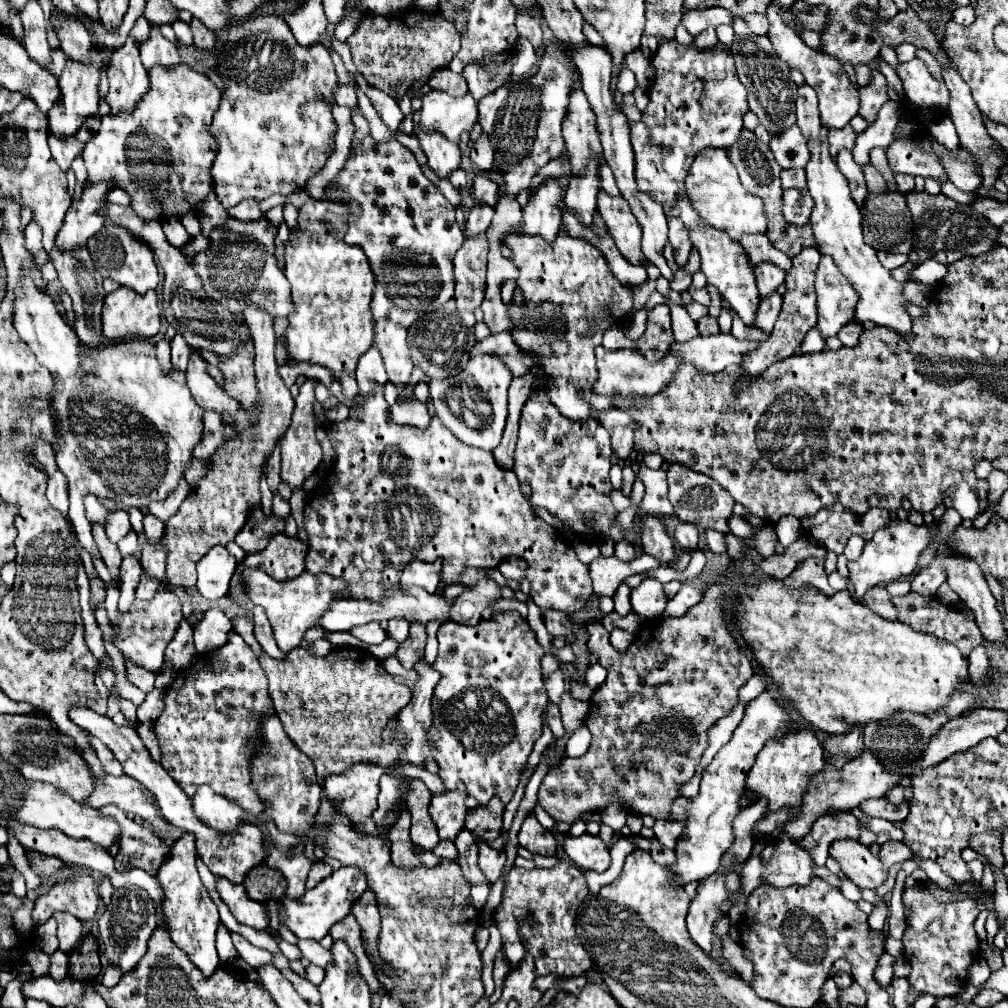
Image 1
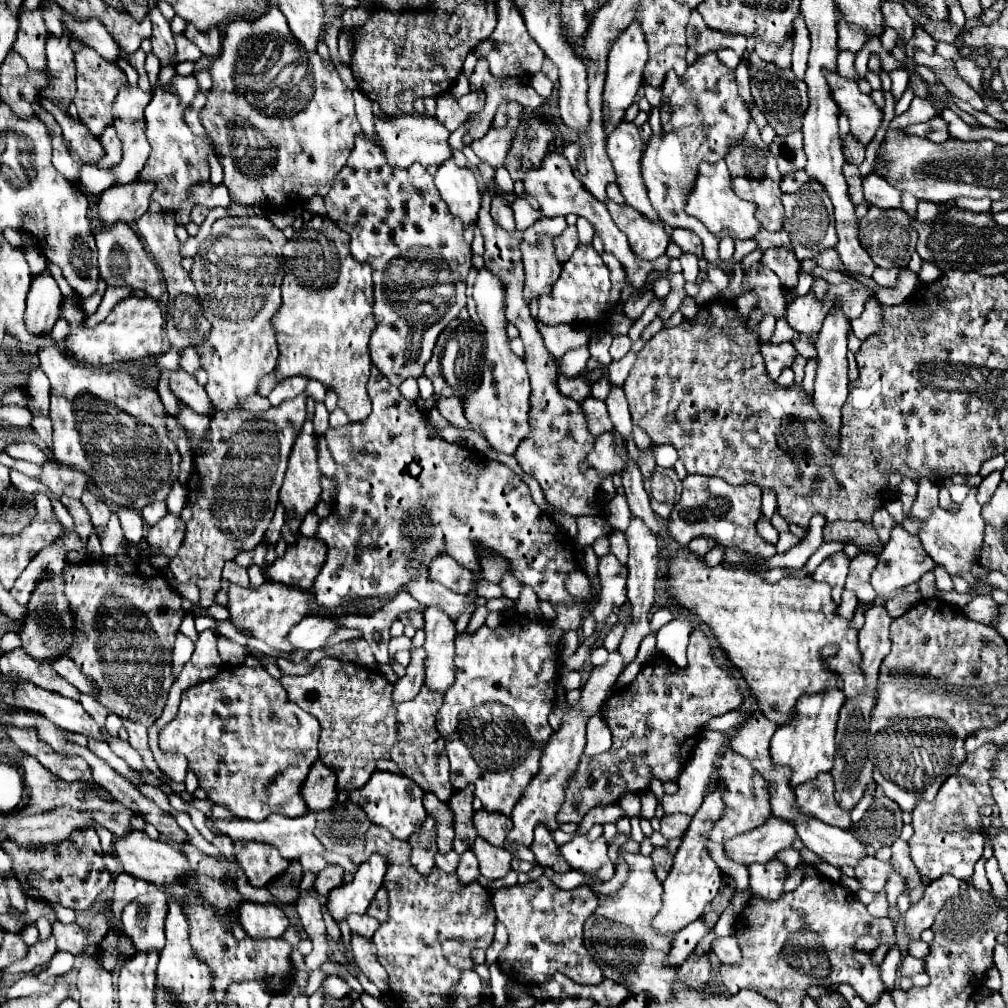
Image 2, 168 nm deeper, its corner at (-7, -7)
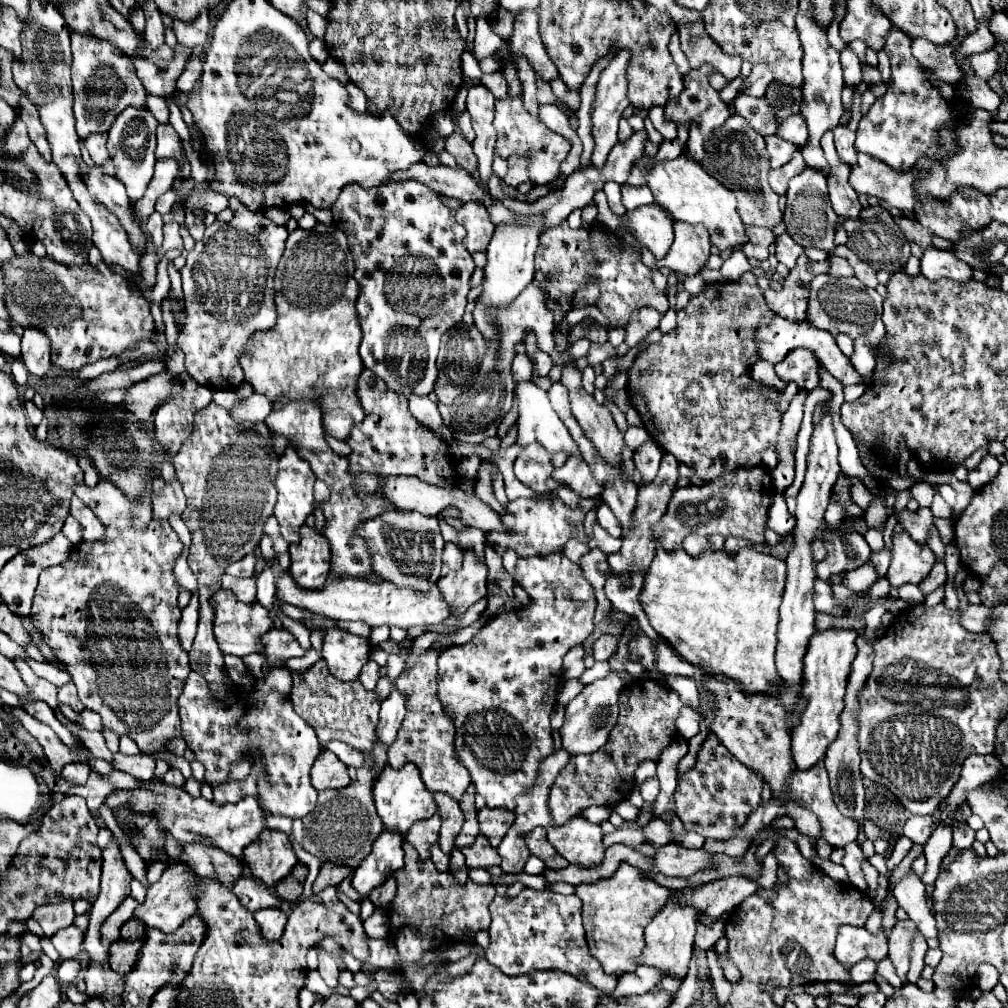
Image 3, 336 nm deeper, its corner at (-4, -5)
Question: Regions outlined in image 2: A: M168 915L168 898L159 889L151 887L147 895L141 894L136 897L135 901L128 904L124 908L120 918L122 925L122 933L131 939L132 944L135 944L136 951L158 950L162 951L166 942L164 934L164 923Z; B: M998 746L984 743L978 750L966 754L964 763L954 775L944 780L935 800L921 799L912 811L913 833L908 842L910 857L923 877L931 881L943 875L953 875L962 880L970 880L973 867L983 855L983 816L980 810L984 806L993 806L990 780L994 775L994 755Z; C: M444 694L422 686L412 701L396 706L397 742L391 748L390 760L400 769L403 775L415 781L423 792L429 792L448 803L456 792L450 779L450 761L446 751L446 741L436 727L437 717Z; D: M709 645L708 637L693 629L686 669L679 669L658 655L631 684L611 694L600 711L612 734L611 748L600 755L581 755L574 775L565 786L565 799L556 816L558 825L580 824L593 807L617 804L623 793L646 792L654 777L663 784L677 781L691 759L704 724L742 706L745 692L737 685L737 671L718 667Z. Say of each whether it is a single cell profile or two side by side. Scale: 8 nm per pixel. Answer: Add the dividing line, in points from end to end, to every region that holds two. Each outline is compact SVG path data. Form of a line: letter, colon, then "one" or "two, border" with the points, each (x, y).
A: one
B: one
C: one
D: one

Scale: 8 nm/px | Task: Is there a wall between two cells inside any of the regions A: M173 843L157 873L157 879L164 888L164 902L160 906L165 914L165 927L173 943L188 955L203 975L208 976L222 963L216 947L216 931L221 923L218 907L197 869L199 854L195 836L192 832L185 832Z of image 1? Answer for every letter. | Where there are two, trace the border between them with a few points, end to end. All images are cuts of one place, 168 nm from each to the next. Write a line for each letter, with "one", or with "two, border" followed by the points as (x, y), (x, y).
A: one

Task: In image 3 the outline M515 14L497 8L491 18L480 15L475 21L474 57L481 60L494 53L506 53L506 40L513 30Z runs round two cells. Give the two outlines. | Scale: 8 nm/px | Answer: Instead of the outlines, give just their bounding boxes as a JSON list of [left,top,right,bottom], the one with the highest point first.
[[489,8,515,40],[474,15,506,60]]

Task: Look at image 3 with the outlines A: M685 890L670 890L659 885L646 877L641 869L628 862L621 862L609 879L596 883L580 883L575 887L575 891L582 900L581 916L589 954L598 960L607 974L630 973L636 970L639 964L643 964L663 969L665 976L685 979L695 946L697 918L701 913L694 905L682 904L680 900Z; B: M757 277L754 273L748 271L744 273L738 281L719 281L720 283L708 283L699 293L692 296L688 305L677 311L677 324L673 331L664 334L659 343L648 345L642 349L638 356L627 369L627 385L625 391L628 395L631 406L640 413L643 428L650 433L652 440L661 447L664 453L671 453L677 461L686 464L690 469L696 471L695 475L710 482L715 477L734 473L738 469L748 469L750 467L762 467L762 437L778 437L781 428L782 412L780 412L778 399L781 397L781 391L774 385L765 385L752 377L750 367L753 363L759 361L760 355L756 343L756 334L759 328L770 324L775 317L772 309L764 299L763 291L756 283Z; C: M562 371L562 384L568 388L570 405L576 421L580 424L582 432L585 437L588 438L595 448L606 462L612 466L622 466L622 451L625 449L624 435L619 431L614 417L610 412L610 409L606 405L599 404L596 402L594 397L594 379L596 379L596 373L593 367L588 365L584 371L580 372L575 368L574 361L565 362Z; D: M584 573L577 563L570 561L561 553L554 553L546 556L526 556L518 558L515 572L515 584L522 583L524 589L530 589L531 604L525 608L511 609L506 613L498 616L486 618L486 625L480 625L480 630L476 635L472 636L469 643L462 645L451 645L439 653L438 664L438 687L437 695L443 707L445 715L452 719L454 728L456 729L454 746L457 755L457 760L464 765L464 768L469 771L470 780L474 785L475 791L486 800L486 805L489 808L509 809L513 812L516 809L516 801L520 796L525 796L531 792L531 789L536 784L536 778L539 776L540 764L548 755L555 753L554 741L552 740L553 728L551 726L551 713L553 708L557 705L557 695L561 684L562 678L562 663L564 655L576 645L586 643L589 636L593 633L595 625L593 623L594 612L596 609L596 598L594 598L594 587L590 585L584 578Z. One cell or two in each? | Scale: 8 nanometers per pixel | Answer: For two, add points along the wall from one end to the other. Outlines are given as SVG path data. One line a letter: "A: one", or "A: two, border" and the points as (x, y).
A: two, border (671, 890), (665, 903), (645, 925), (643, 932), (645, 946), (638, 958), (639, 963)
B: one
C: two, border (581, 372), (580, 384), (593, 394)
D: one

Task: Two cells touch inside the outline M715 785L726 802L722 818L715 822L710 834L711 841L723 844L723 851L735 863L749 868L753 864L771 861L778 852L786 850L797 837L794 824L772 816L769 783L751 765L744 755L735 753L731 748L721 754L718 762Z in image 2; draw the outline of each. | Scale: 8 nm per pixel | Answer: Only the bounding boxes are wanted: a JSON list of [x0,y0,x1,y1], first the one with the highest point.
[[711,748,772,844],[722,816,796,868]]

